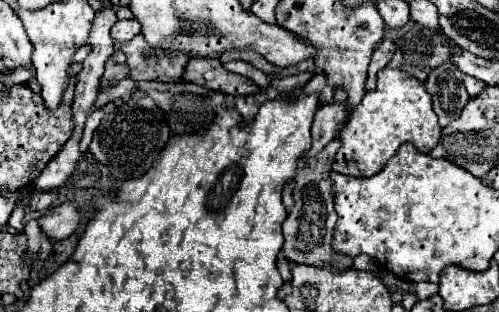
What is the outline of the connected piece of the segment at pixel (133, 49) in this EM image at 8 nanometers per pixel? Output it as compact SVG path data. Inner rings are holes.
M138 34L130 42L122 44L122 52L126 54L126 62L128 62L130 70L132 70L130 78L148 80L148 82L178 82L178 80L182 80L182 74L186 70L186 64L190 60L190 56L186 56L182 52L166 52L166 54L156 56L156 54L146 54L144 48L148 48L148 44L146 44L142 34Z

